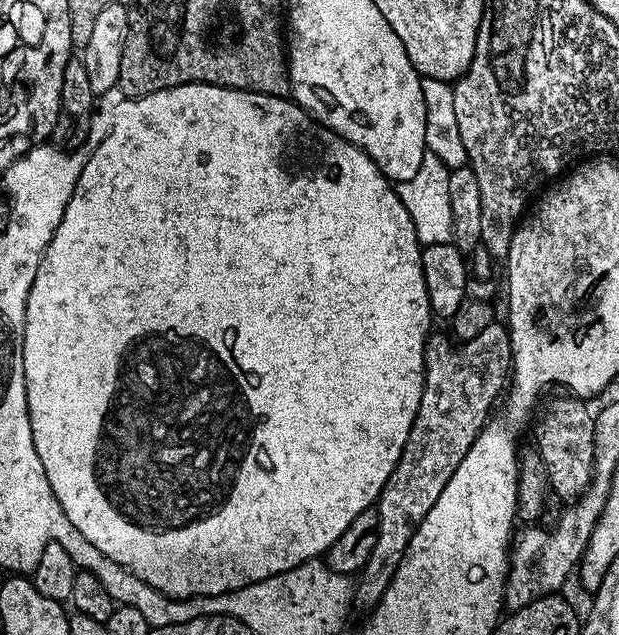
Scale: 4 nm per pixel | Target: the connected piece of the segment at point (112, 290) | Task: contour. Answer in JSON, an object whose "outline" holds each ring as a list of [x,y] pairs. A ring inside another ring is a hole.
{"outline":[[[180,84],[155,94],[125,99],[123,106],[115,110],[115,122],[111,122],[107,138],[103,138],[103,142],[90,151],[89,161],[75,182],[67,210],[63,210],[58,219],[58,228],[50,235],[49,245],[45,247],[39,262],[39,270],[35,270],[35,282],[31,282],[31,290],[27,294],[23,370],[27,410],[31,418],[31,438],[35,442],[35,454],[39,454],[39,462],[43,462],[47,482],[51,482],[51,490],[55,490],[55,498],[59,498],[63,514],[71,518],[71,526],[75,526],[75,530],[79,530],[79,534],[83,534],[83,538],[95,546],[95,550],[107,554],[107,558],[134,572],[139,579],[155,586],[155,590],[163,595],[174,598],[221,596],[263,578],[283,574],[308,560],[324,557],[339,534],[343,534],[343,530],[347,530],[347,526],[351,526],[351,522],[355,522],[363,510],[376,505],[387,478],[391,478],[403,454],[407,434],[411,434],[415,414],[421,405],[425,385],[425,342],[431,335],[427,282],[423,282],[421,265],[422,247],[417,240],[411,214],[407,214],[407,206],[403,206],[396,187],[379,171],[376,162],[361,148],[317,123],[292,99],[224,88],[218,84]]]}

